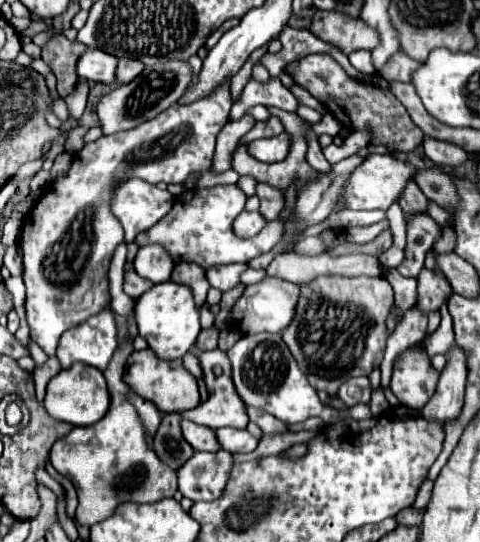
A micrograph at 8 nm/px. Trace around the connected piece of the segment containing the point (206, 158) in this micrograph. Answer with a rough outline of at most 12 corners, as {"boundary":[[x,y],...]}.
{"boundary":[[229,83],[85,145],[29,213],[19,247],[31,339],[109,303],[123,227],[111,187],[199,189]]}

